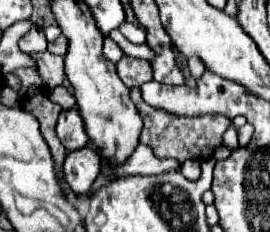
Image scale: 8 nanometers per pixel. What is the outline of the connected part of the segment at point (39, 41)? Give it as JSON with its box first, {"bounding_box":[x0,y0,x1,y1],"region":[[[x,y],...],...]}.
{"bounding_box":[20,26,46,54],"region":[[[32,26],[22,38],[20,38],[20,50],[26,54],[32,52],[44,52],[46,50],[46,36],[44,30],[38,26]]]}

